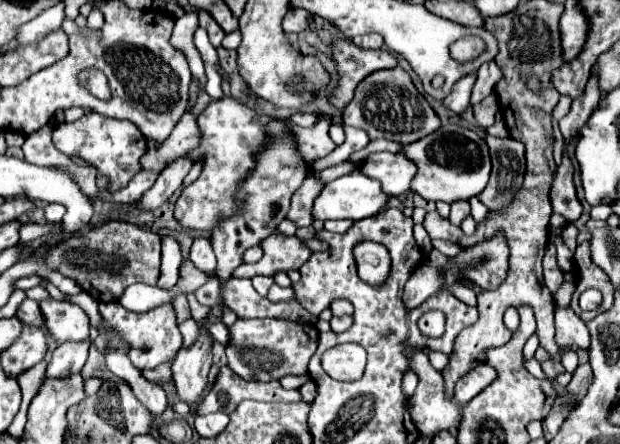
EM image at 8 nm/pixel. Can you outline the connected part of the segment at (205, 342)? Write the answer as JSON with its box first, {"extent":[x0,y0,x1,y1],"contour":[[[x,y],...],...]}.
{"extent":[172,290,224,404],"contour":[[[220,290],[218,304],[210,308],[206,322],[200,324],[198,338],[192,346],[182,348],[172,364],[172,380],[176,384],[178,396],[186,404],[200,404],[200,394],[208,384],[208,372],[212,366],[212,336],[208,326],[222,320],[224,294]]]}

